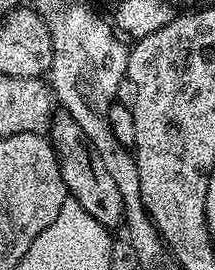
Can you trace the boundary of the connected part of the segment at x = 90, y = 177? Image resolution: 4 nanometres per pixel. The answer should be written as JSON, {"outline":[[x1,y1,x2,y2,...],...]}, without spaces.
{"outline":[[64,111,60,112,49,130,49,140,59,157,59,170,70,200,81,203,81,207,85,207,85,211,89,211,97,223,108,227,119,225,124,220,121,192,117,191,116,180,108,174,104,161,86,137,85,131,77,127,77,119]]}

